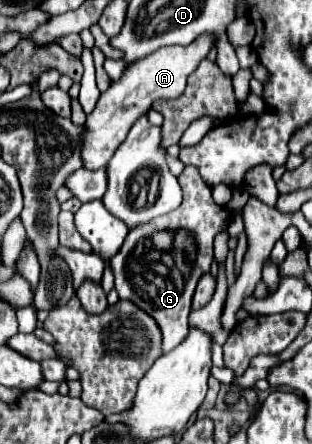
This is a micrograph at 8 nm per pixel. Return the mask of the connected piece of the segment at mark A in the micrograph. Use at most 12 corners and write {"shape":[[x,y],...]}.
{"shape":[[211,35],[161,47],[103,91],[83,167],[103,169],[155,101],[177,99]]}

